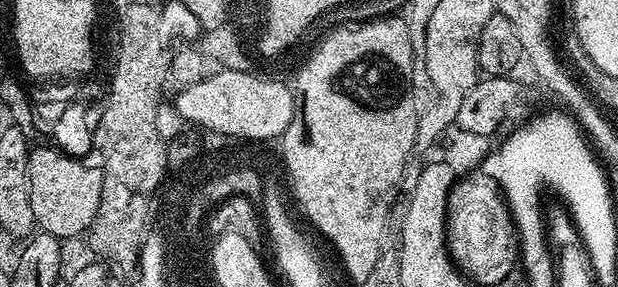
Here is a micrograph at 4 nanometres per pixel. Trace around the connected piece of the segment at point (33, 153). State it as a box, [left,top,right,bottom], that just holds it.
[29,147,98,239]

